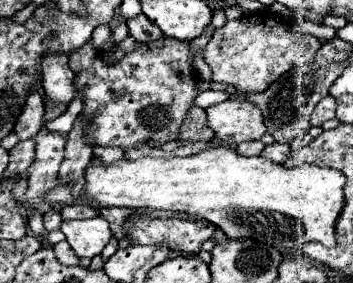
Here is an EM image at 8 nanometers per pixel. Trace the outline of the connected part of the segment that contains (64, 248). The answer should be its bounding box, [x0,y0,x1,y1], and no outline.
[53,241,79,265]

